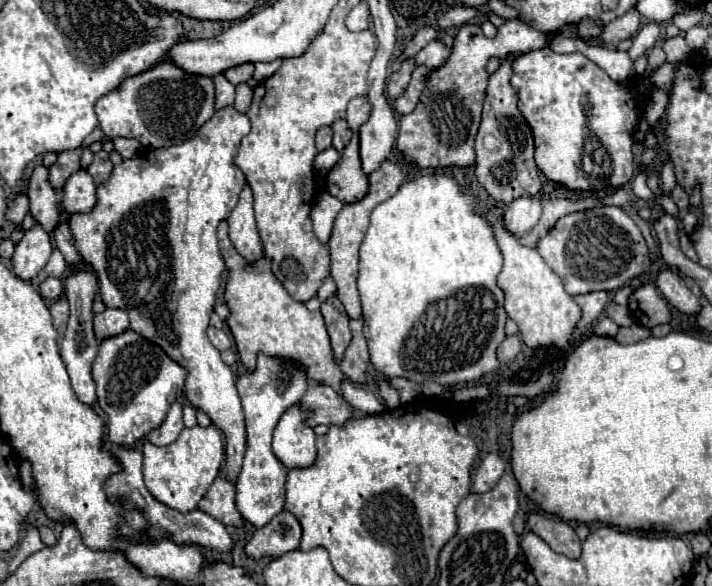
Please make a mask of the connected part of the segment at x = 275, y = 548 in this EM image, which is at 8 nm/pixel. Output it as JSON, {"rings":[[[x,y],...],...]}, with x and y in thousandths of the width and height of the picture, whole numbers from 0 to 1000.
{"rings":[[[393,874],[388,877],[379,894],[371,901],[360,904],[354,922],[346,928],[346,945],[351,952],[390,952],[407,939],[416,939],[421,928],[424,901],[421,891],[407,877],[407,874]]]}

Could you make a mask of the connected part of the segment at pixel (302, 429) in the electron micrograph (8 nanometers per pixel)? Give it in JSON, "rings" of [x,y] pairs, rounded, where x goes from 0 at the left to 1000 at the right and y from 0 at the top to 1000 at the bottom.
{"rings":[[[413,689],[399,703],[385,734],[382,768],[402,799],[430,799],[444,785],[444,741],[427,724],[433,710],[433,700]]]}

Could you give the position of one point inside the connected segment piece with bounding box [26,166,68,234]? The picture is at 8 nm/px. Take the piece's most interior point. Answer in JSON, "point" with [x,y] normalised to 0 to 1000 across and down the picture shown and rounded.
{"point":[60,346]}

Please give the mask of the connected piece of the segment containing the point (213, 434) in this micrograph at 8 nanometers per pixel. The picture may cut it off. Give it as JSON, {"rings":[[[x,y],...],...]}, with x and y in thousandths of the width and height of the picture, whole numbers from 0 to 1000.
{"rings":[[[295,724],[292,730],[272,727],[258,730],[247,754],[236,761],[216,761],[213,754],[202,754],[202,823],[208,840],[228,860],[250,870],[267,874],[278,867],[278,857],[289,843],[292,829],[309,809],[312,785],[315,785],[315,747],[309,730]]]}

